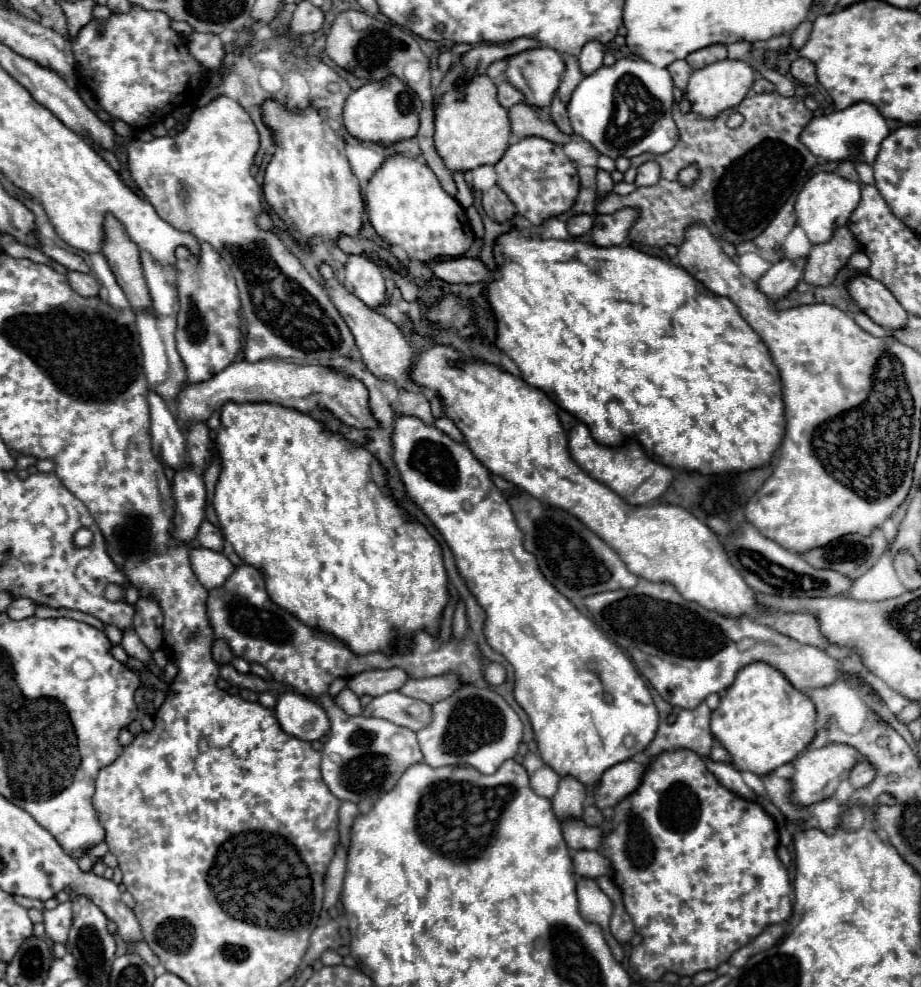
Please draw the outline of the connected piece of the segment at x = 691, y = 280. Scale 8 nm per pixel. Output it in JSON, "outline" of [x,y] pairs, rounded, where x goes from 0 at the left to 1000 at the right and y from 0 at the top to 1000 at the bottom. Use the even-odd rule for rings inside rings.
{"outline":[[[564,231],[553,233],[550,237],[540,239],[535,251],[537,267],[542,282],[531,286],[524,298],[531,304],[533,316],[540,326],[540,342],[537,349],[546,355],[566,375],[568,385],[592,397],[607,409],[607,413],[620,417],[631,428],[635,428],[642,436],[642,442],[657,452],[670,452],[681,444],[692,446],[700,458],[716,466],[722,472],[763,478],[763,480],[781,480],[781,478],[798,478],[811,474],[824,474],[837,466],[837,460],[846,454],[846,448],[852,438],[852,419],[850,419],[850,401],[848,401],[848,383],[846,375],[837,365],[837,359],[826,344],[826,340],[807,324],[802,312],[787,300],[779,300],[763,286],[759,286],[744,272],[731,267],[729,263],[720,263],[716,259],[702,257],[687,249],[663,249],[650,251],[642,245],[633,245],[629,241],[618,243],[590,243],[570,239]]]}

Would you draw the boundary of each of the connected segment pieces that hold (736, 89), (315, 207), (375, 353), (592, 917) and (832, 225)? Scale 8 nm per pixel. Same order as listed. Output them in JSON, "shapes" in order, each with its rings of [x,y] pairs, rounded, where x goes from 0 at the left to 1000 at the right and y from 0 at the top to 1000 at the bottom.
{"shapes":[[[[787,59],[783,63],[770,65],[768,69],[752,71],[752,75],[748,79],[748,87],[746,87],[746,99],[752,105],[752,113],[774,120],[789,109],[798,109],[809,99],[809,95],[813,93],[818,83],[820,83],[820,71],[815,69],[813,63]]],[[[290,99],[283,111],[286,124],[296,134],[301,148],[288,172],[286,195],[294,211],[312,227],[316,239],[325,245],[331,245],[340,237],[362,245],[368,235],[388,239],[392,233],[394,201],[390,182],[375,158],[375,142],[340,107],[316,111],[314,107]]],[[[349,265],[344,270],[344,276],[349,280],[349,284],[353,286],[353,292],[357,294],[357,300],[364,308],[364,312],[368,314],[368,318],[372,320],[372,324],[377,326],[379,334],[383,336],[385,344],[388,344],[388,353],[392,357],[392,363],[396,367],[396,371],[407,379],[407,381],[422,381],[431,387],[435,387],[438,393],[442,395],[451,395],[451,389],[446,387],[444,383],[444,375],[446,375],[446,369],[451,367],[451,359],[448,359],[448,353],[446,349],[442,347],[442,342],[435,338],[435,334],[425,326],[420,324],[416,318],[412,318],[409,314],[401,312],[398,308],[394,308],[385,298],[381,298],[372,286],[364,280],[362,272],[353,265]]],[[[626,888],[626,912],[629,912],[631,928],[637,934],[644,934],[644,936],[653,938],[653,942],[655,942],[655,946],[659,950],[659,956],[666,963],[666,969],[674,975],[676,973],[676,963],[661,944],[661,932],[663,932],[666,916],[663,916],[661,908],[650,900],[646,890]]],[[[887,174],[874,184],[872,193],[865,199],[865,205],[863,205],[865,227],[874,233],[881,247],[894,247],[902,243],[907,231],[915,229],[922,223],[924,215],[933,207],[933,199],[935,199],[935,193],[931,184],[913,180],[907,174]]]]}

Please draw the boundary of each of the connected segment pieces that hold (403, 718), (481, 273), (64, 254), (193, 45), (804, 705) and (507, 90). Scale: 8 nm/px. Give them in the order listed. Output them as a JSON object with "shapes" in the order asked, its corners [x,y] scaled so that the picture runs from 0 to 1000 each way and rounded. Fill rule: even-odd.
{"shapes":[[[[429,699],[407,705],[394,717],[394,725],[418,727],[431,736],[455,740],[468,732],[468,715],[464,715],[459,709],[438,705],[435,701]]],[[[490,261],[479,265],[461,265],[468,276],[483,284],[483,286],[498,286],[498,288],[511,288],[511,286],[531,286],[529,272],[514,261]]],[[[45,249],[45,255],[49,255],[58,263],[66,265],[73,274],[84,274],[84,276],[92,276],[92,278],[99,276],[99,272],[94,270],[94,265],[86,257],[73,255],[73,253],[64,251],[64,249]]],[[[210,32],[203,43],[205,43],[205,53],[225,71],[236,71],[240,67],[240,61],[244,57],[240,36],[236,36],[236,34],[223,34],[223,32]]],[[[833,671],[811,673],[800,681],[798,691],[783,707],[783,715],[772,723],[772,742],[776,750],[796,766],[802,780],[835,784],[848,774],[859,772],[885,746],[885,713]]],[[[544,83],[542,85],[542,105],[544,107],[548,107],[548,109],[555,109],[555,107],[559,107],[561,103],[568,103],[568,93],[566,91],[561,91],[557,85],[553,85],[553,83]]]]}

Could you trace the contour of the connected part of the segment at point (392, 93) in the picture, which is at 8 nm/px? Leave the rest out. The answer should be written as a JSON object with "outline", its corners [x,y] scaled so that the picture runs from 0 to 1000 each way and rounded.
{"outline":[[[422,77],[414,83],[401,83],[379,95],[372,111],[372,126],[377,134],[390,142],[425,146],[453,136],[457,109],[459,105],[455,97],[440,83]]]}

